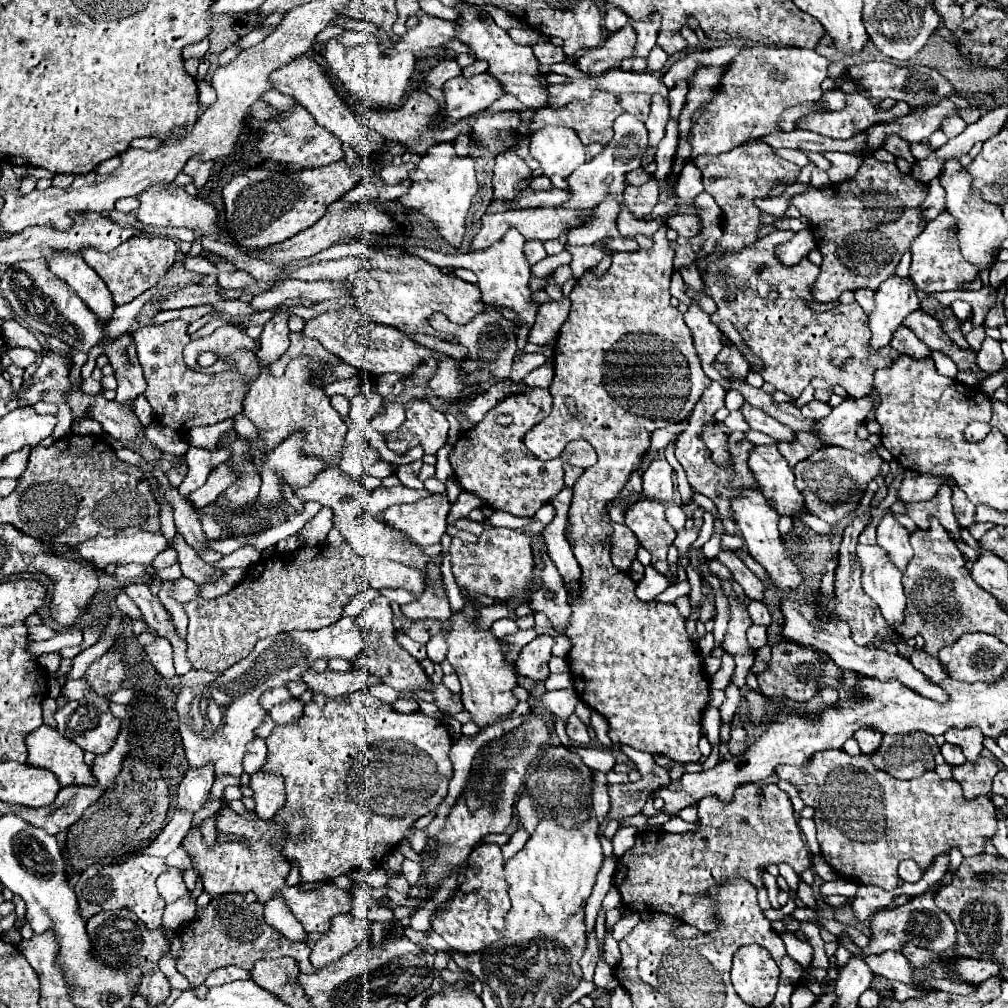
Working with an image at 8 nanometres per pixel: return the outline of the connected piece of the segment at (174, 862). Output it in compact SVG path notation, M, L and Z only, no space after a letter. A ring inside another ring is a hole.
M176 848L168 858L166 864L172 868L190 868L190 858L186 856L186 852L182 848Z

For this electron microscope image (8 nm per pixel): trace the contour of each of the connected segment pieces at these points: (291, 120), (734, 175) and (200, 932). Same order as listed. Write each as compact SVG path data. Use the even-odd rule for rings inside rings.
M294 106L292 112L282 112L282 120L264 122L262 126L264 126L264 136L258 148L264 160L274 158L276 162L282 164L286 162L300 164L300 168L320 168L340 162L344 158L344 152L340 150L340 140L326 128L318 126L316 120L302 106Z
M760 140L742 144L722 156L698 156L698 160L694 160L694 164L702 172L704 190L722 208L724 220L726 220L726 222L722 222L724 236L718 240L716 252L712 256L696 262L700 274L704 274L706 264L710 264L710 260L716 260L722 252L738 250L738 248L744 248L746 244L754 244L754 240L758 240L760 210L754 206L754 198L766 198L768 190L774 188L776 184L794 184L796 176L800 174L800 168L792 162L782 160L780 156L774 156L774 150Z
M232 892L232 894L214 896L208 906L196 912L192 922L188 922L178 930L178 936L182 938L178 972L184 974L192 986L200 986L214 968L234 964L244 970L252 970L254 962L260 958L290 956L300 964L300 970L304 974L316 972L316 968L308 960L312 948L306 942L288 940L276 928L268 926L264 922L264 904L262 902L248 904L244 900L244 894Z

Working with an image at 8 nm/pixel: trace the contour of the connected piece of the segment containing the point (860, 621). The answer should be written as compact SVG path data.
M870 508L856 520L852 520L846 530L844 530L844 538L840 544L840 556L838 556L838 568L836 568L836 578L834 578L834 594L836 594L836 618L844 620L850 626L852 632L852 640L858 646L866 646L874 640L874 636L888 636L888 628L882 620L882 614L878 612L878 606L874 604L874 600L870 600L870 596L866 596L866 592L862 590L862 566L860 560L856 556L856 546L858 546L858 536L860 532L866 528L866 520L868 520Z

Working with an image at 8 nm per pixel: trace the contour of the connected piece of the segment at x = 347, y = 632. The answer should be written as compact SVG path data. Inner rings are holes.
M340 618L338 622L320 630L294 630L270 638L258 640L254 652L228 668L212 684L180 688L176 700L176 712L180 716L180 736L184 744L186 760L192 768L202 768L212 764L216 776L236 776L240 778L242 756L246 744L254 740L254 730L262 724L266 710L260 706L260 696L268 688L284 686L288 680L302 680L302 672L320 656L326 658L346 658L354 660L366 640L356 626L354 618Z

